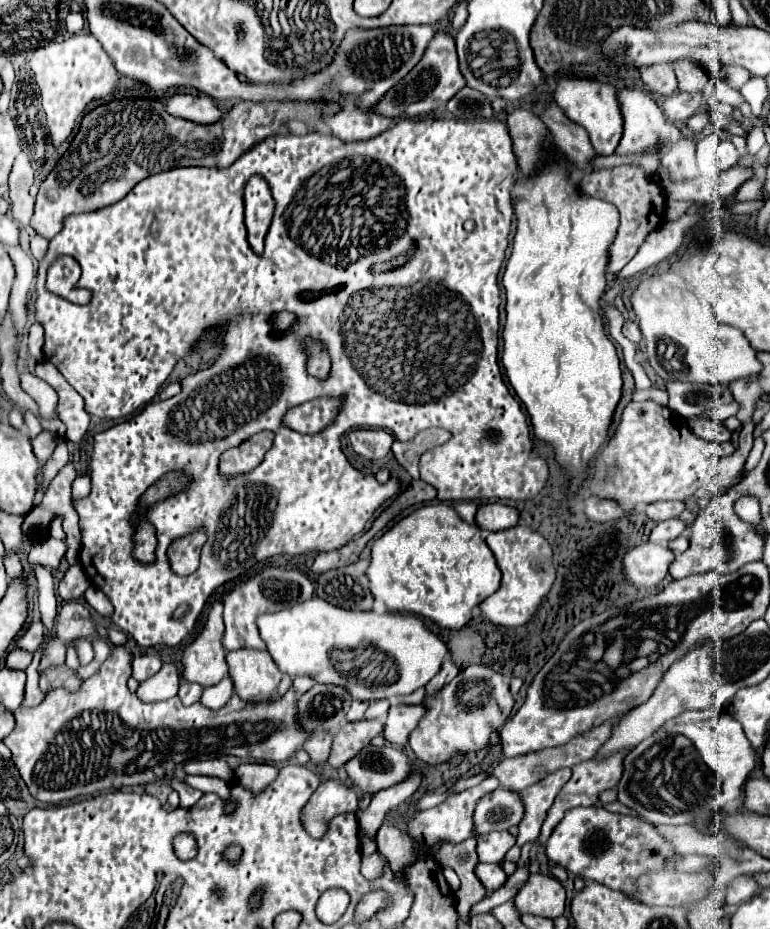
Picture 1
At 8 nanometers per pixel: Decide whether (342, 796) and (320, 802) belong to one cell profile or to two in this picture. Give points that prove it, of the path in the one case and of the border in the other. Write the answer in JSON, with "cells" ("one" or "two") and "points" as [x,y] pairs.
{"cells":"one","points":[[331,796]]}

